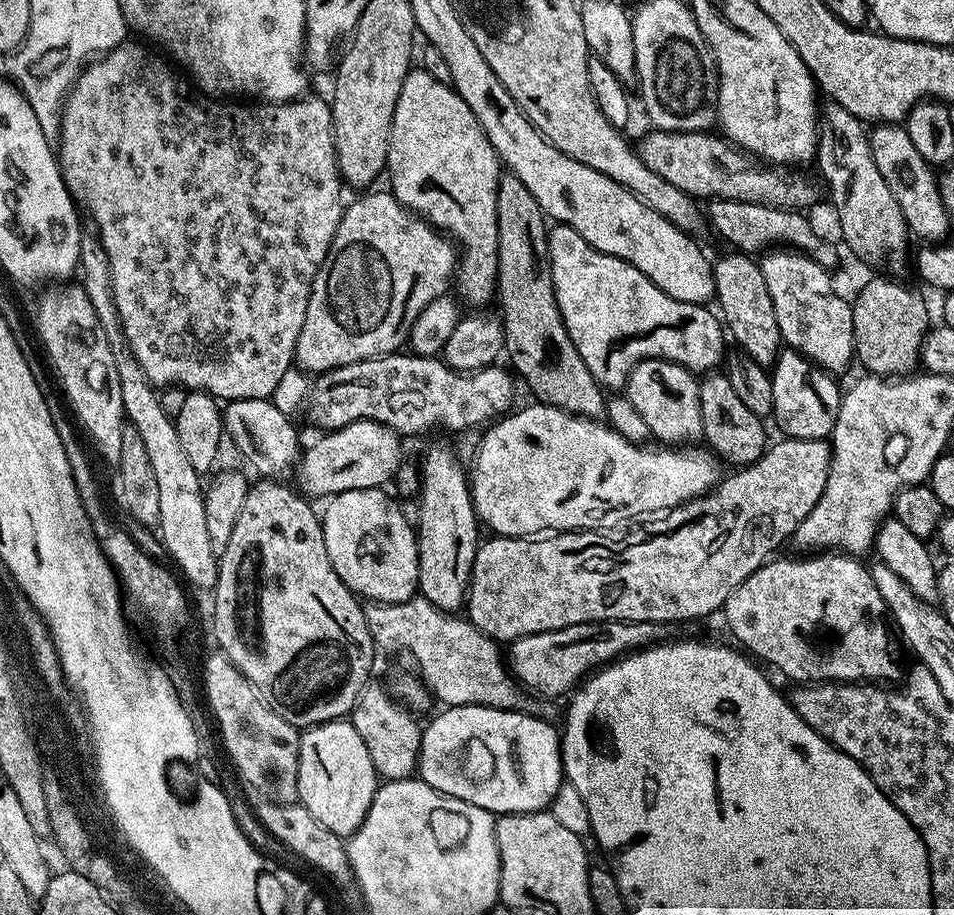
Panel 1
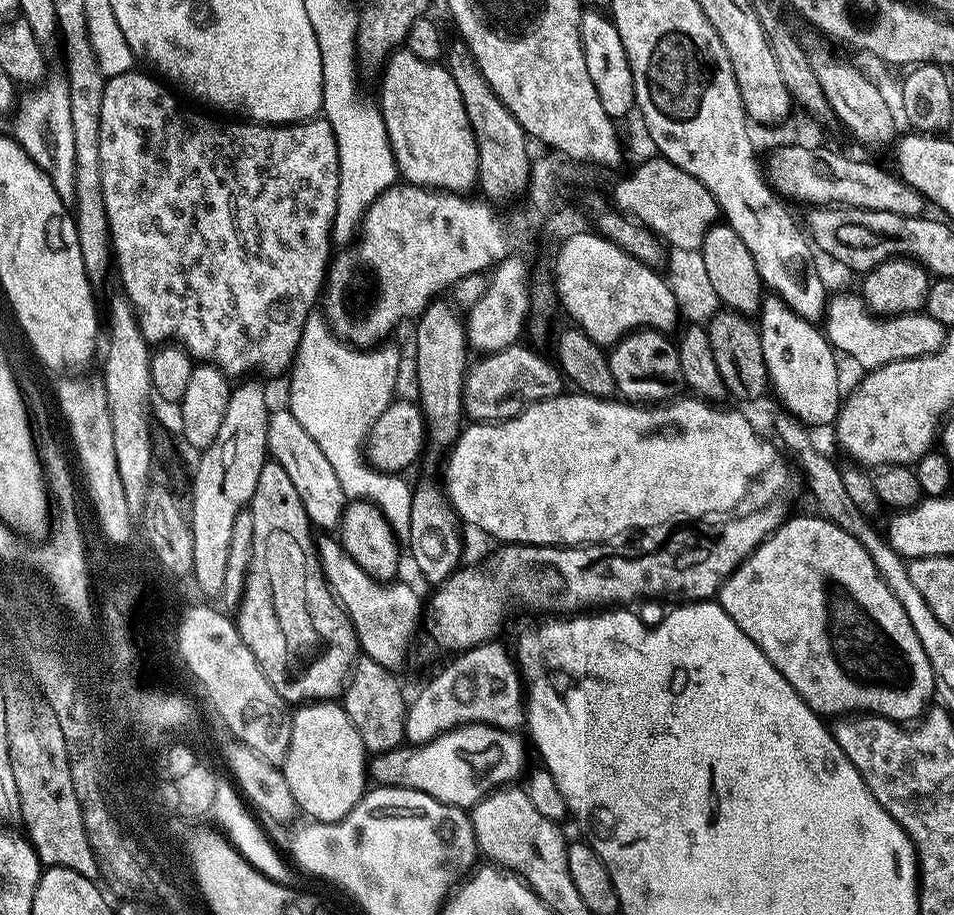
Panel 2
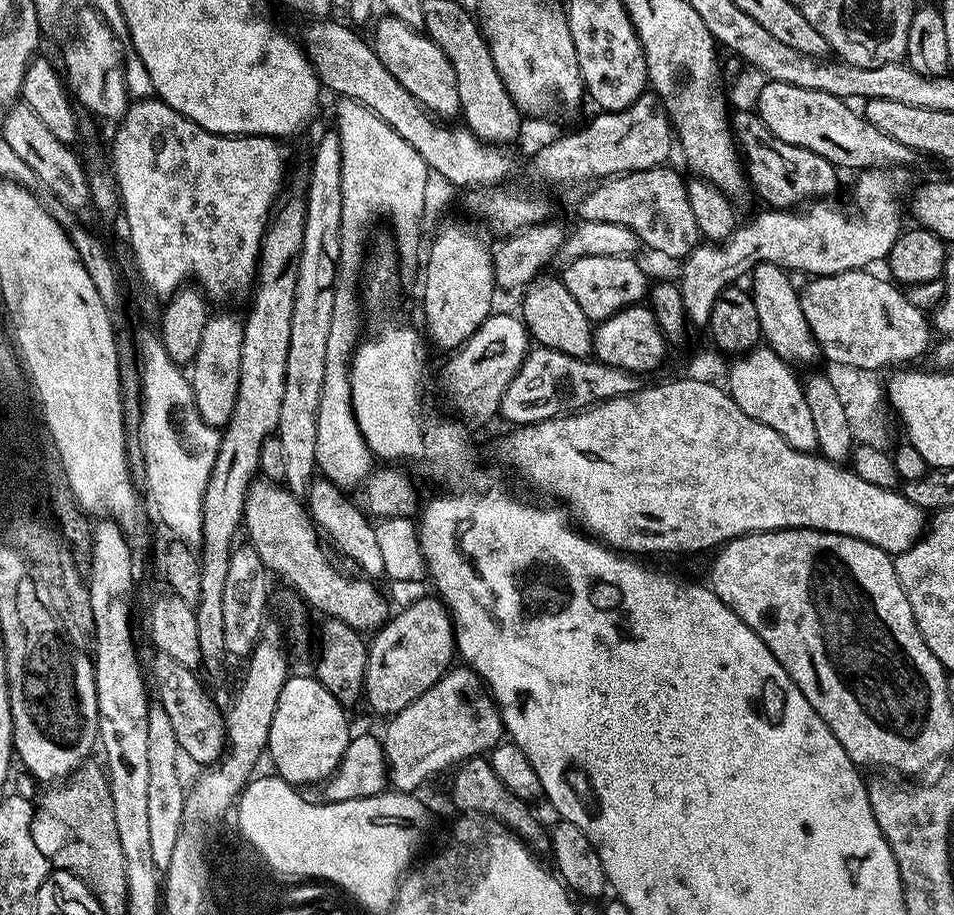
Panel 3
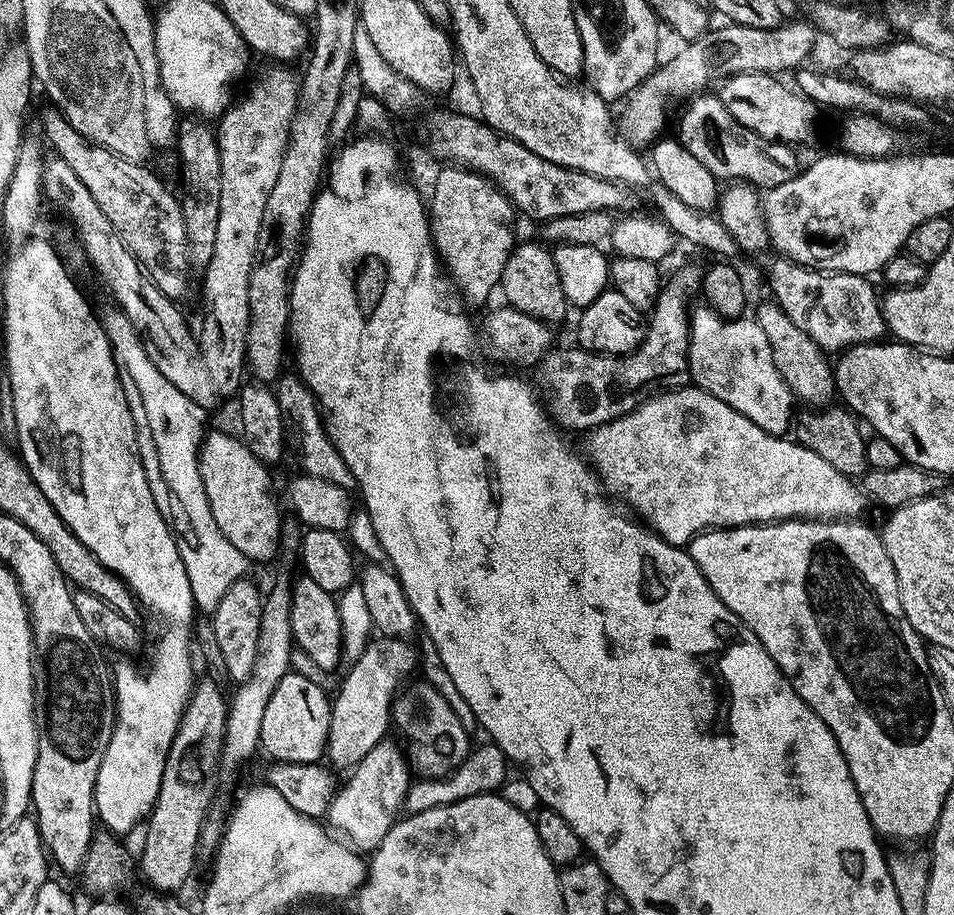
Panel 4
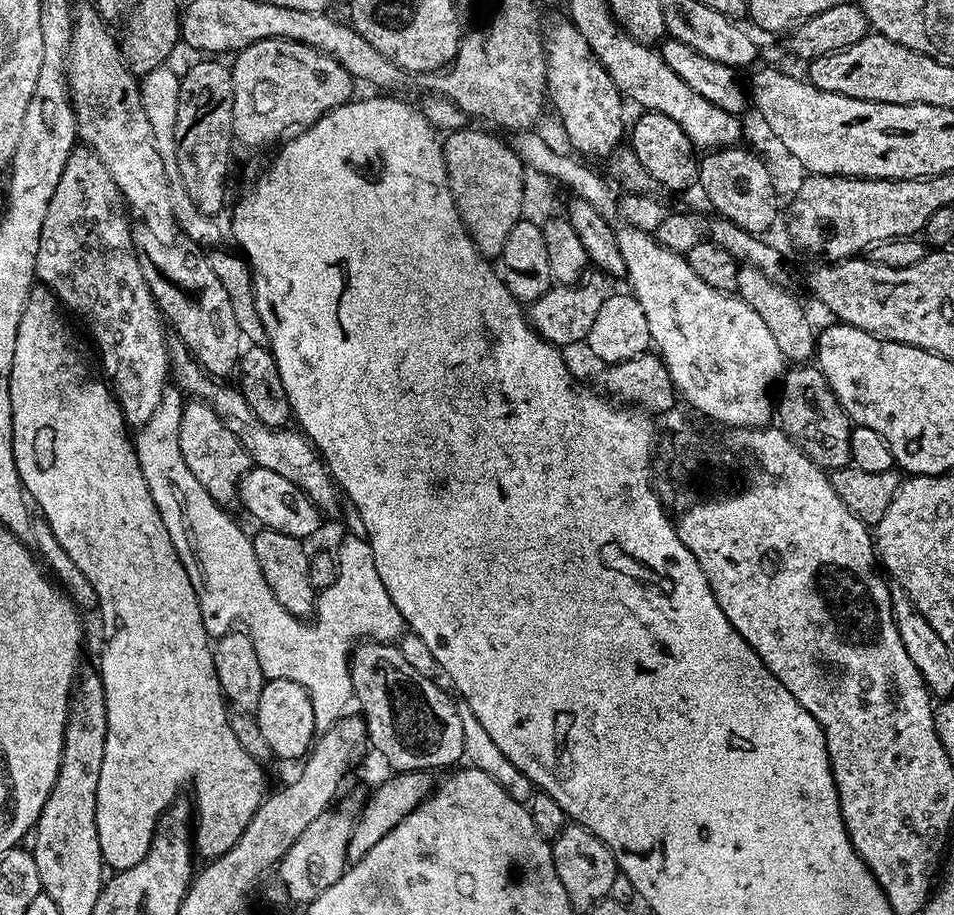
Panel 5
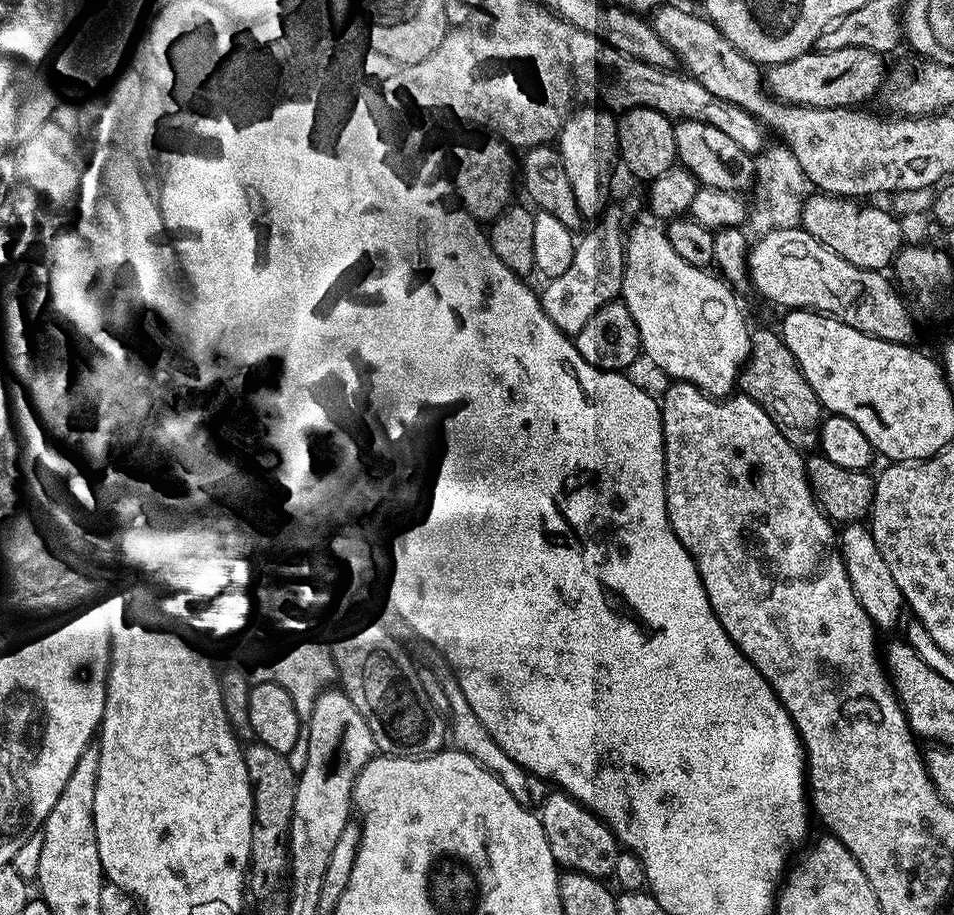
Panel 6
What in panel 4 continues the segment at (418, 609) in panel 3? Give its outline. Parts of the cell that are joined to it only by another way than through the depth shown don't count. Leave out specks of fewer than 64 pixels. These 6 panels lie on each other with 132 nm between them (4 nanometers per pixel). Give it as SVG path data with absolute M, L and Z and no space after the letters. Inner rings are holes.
M376 638L369 642L364 647L361 656L351 663L352 669L345 674L340 689L337 690L336 696L334 692L334 699L331 701L332 713L330 714L326 760L333 769L355 768L358 762L362 762L362 758L366 758L366 754L370 754L370 750L374 750L374 746L378 746L380 741L389 735L392 702L396 698L398 689L409 679L407 676L416 668L416 652L408 644L410 643L407 639Z

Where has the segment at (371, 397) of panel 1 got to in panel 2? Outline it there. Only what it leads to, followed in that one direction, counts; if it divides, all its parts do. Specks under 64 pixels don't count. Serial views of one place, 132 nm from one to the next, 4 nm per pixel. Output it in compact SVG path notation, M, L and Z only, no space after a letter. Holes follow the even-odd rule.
M517 342L497 352L481 355L464 373L464 411L472 422L499 422L514 418L531 404L561 395L566 380L551 359L539 356Z

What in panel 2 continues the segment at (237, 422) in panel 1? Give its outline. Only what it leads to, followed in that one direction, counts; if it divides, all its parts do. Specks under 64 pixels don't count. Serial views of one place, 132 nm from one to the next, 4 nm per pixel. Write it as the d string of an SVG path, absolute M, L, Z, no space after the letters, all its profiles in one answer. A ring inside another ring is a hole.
M286 408L276 409L269 415L267 424L267 446L271 459L279 462L290 477L290 482L298 491L309 521L322 530L335 529L340 523L342 513L348 502L326 454L319 449L317 442L299 425L298 420Z

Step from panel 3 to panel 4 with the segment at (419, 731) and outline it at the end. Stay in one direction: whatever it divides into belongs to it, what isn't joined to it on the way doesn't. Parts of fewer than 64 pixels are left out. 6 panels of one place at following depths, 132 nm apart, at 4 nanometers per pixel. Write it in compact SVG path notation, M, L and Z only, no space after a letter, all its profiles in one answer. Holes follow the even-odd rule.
M388 738L381 740L374 750L370 750L370 754L366 754L366 758L362 758L362 762L351 769L349 776L352 777L337 787L336 796L328 807L327 823L361 854L371 853L378 847L405 807L410 765L405 749L399 743L391 744L390 741Z

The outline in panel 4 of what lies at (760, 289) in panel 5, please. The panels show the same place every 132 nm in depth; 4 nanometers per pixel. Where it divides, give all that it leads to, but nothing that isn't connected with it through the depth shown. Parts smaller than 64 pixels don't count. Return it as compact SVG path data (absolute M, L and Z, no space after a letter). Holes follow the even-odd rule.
M775 302L760 304L754 313L754 319L758 326L766 334L766 342L770 342L770 352L774 354L774 364L778 366L778 372L786 382L786 386L792 391L793 397L800 400L804 406L828 406L833 403L832 399L837 399L838 389L836 386L836 374L834 364L829 353L802 330L802 326L794 326L790 322L790 314L782 310L780 305ZM832 400L832 401L831 401ZM812 404L812 405L808 405Z

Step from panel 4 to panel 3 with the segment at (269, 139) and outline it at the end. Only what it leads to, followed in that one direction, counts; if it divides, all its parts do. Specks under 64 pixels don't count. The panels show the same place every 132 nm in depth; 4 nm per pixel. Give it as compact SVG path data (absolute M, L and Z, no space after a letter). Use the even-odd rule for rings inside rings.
M209 315L202 330L202 340L198 345L198 352L190 363L190 383L194 394L194 406L198 408L198 414L202 416L202 422L206 422L211 428L220 430L230 422L230 414L234 414L234 402L238 396L238 374L242 374L242 338L244 326L241 317Z

